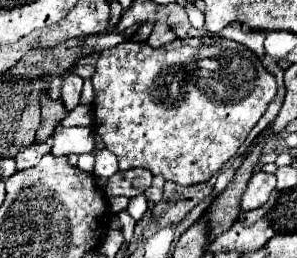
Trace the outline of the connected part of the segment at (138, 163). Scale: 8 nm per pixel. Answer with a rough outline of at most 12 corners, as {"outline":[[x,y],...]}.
{"outline":[[220,36],[100,52],[118,168],[220,172],[276,96]]}

